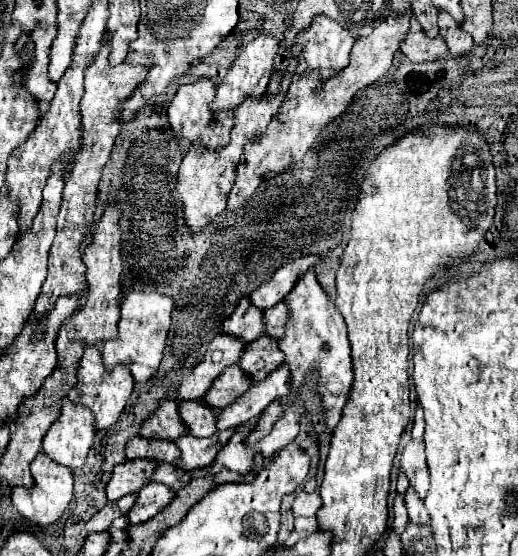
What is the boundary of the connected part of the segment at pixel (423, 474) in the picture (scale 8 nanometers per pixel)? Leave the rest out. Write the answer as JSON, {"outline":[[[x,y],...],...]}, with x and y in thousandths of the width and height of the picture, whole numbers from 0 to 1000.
{"outline":[[[803,791],[788,795],[788,802],[772,820],[772,842],[784,853],[792,874],[811,892],[811,899],[819,899],[826,888],[826,838],[822,838],[815,795],[803,795]]]}

